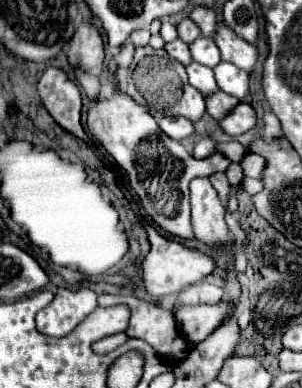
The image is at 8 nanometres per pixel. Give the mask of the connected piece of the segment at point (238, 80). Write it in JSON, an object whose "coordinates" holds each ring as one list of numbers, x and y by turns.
{"coordinates":[[221,61,217,67,213,67,213,71,215,71,215,79,221,91,235,95,237,99,243,99,243,95,249,89,249,75,245,71,241,71,229,61]]}

